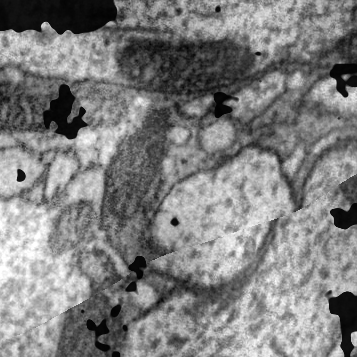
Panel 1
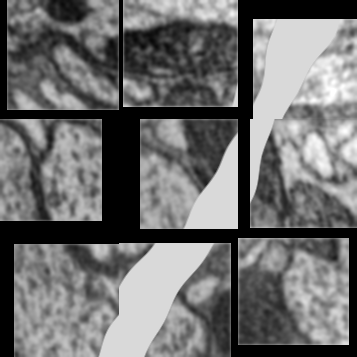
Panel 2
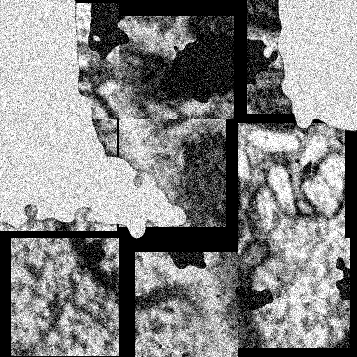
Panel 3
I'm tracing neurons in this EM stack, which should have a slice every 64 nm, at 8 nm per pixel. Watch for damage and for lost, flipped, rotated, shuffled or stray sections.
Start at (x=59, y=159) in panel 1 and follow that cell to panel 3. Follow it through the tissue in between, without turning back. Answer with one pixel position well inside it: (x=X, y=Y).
(x=279, y=180)

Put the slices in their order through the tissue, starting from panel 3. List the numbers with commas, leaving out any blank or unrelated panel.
3, 1, 2

